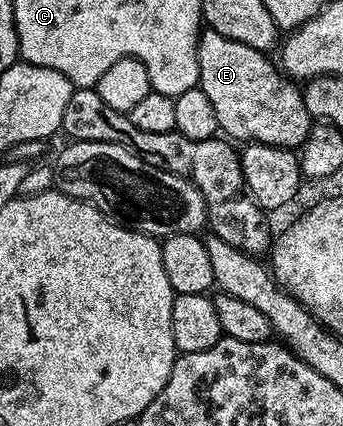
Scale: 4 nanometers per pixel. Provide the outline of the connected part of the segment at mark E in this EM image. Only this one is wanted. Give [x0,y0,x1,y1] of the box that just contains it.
[198,30,314,149]

